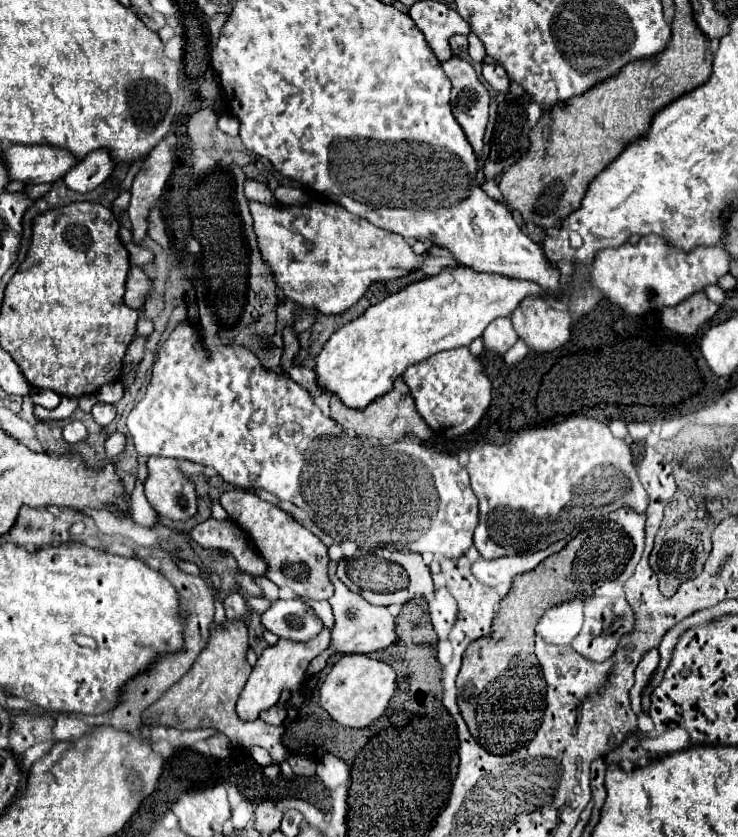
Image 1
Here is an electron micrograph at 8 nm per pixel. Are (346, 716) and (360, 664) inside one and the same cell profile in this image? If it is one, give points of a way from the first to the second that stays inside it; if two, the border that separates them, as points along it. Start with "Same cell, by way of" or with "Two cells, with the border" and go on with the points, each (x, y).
Same cell, by way of (347, 690)

